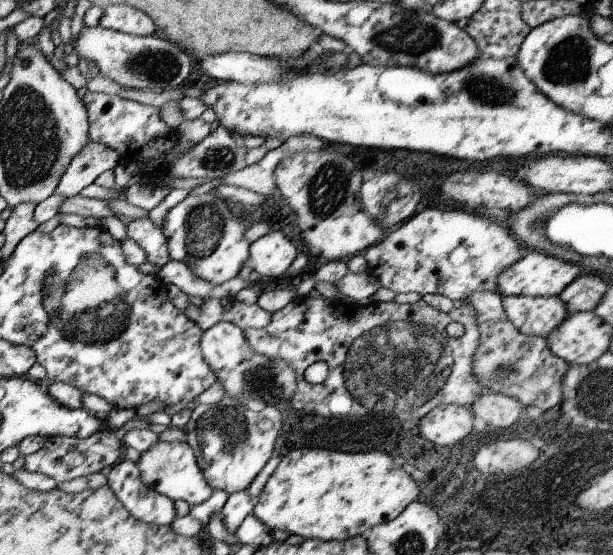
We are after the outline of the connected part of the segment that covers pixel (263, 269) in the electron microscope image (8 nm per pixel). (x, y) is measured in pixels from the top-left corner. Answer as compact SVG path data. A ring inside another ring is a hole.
M270 231L264 237L250 243L248 269L254 269L262 277L280 277L296 257L294 245L282 235L282 231Z

